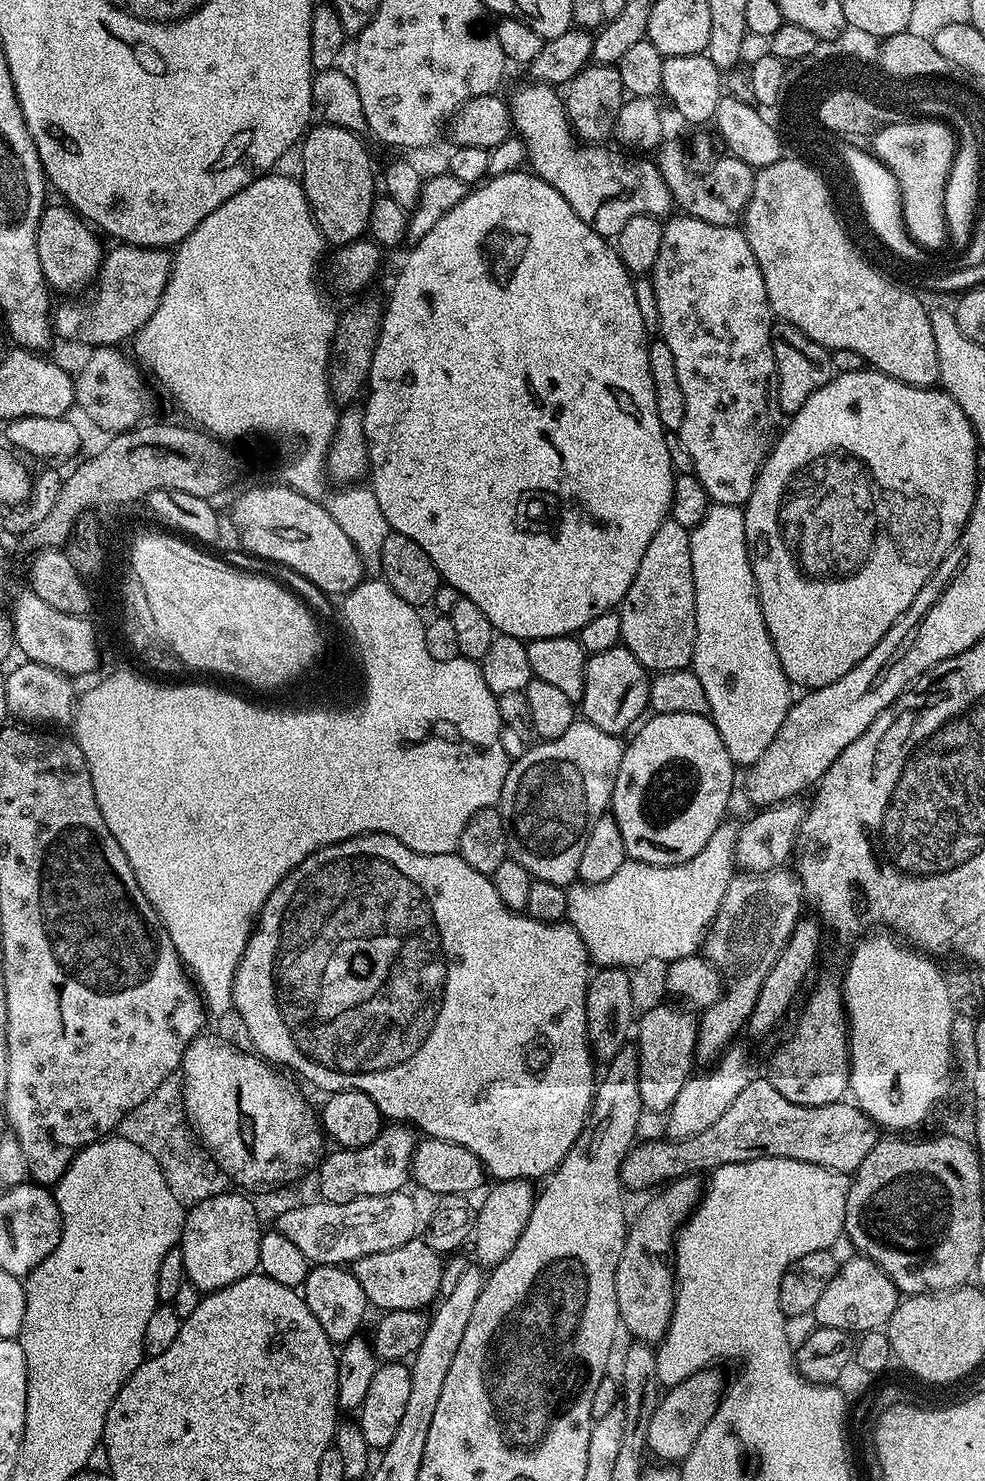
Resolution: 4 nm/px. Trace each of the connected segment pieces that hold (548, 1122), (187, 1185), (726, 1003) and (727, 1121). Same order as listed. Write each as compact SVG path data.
M370 832L367 836L355 836L349 840L319 848L317 852L305 858L290 875L284 876L282 882L278 882L278 886L270 894L270 898L266 898L260 915L256 918L252 929L252 937L248 940L238 970L234 974L232 1006L235 1015L240 1015L240 1020L244 1023L249 1038L252 1039L253 1046L251 1045L251 1047L263 1059L273 1065L279 1066L289 1073L297 1072L302 1079L309 1080L314 1087L325 1088L325 1093L328 1094L334 1092L365 1092L378 1106L381 1117L392 1122L403 1122L421 1133L424 1131L423 1135L425 1137L433 1136L450 1142L458 1142L458 1146L466 1146L466 1150L470 1150L470 1154L474 1154L480 1159L485 1173L493 1181L526 1180L537 1182L536 1180L541 1179L540 1181L543 1181L551 1176L556 1171L556 1167L567 1158L570 1146L574 1146L578 1134L582 1134L582 1130L588 1124L588 1115L592 1112L592 1101L596 1098L598 1068L596 1072L595 1066L597 1067L597 1065L594 1063L594 1053L588 1043L588 1019L586 1018L586 994L588 993L589 979L590 957L578 930L574 930L571 924L567 922L547 924L541 920L532 919L523 911L512 911L507 908L503 904L498 890L495 889L493 877L474 870L474 866L468 865L456 852L450 854L418 854L414 850L410 850L410 846L402 846L402 842L398 842L398 838L387 836L381 832Z
M169 1082L164 1087L154 1090L154 1094L150 1094L150 1098L142 1102L142 1106L127 1112L118 1129L123 1139L142 1146L142 1150L146 1150L146 1154L150 1154L150 1158L158 1162L166 1178L166 1186L170 1186L170 1194L177 1196L181 1204L185 1206L191 1206L197 1204L199 1200L234 1190L234 1182L226 1180L216 1170L216 1168L225 1168L224 1164L214 1166L202 1154L202 1150L198 1150L198 1146L188 1138L186 1132L190 1132L190 1128L198 1132L192 1114L186 1094L182 1092L178 1096L174 1090L174 1082Z
M784 866L773 872L741 871L733 875L730 886L724 888L718 914L704 936L702 955L720 971L726 987L718 1002L703 1009L699 1017L696 1059L701 1065L711 1065L735 1041L732 1039L745 1031L754 1002L758 1002L758 990L762 990L770 966L774 966L778 954L782 954L782 946L786 946L800 919L800 900L802 904L804 899L804 888L795 871Z
M754 1078L746 1090L730 1102L730 1110L726 1110L714 1126L702 1130L702 1134L685 1140L661 1138L637 1143L622 1162L620 1182L625 1189L655 1189L681 1176L708 1174L723 1164L752 1159L797 1159L826 1170L855 1174L862 1158L874 1150L877 1139L877 1125L855 1103L795 1104L778 1094L771 1079Z

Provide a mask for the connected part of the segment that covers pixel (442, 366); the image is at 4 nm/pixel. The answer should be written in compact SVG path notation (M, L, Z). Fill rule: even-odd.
M528 170L504 172L501 176L485 179L479 186L473 187L468 195L462 198L462 202L458 202L458 206L450 209L433 226L430 234L415 241L411 247L412 253L405 258L404 265L401 266L400 273L392 284L388 305L385 303L382 308L380 341L374 350L374 362L370 366L366 385L368 401L362 404L368 443L370 487L374 498L378 498L378 506L382 506L382 514L386 518L389 529L418 542L418 546L426 550L426 558L434 562L441 581L455 588L463 599L474 602L474 606L478 606L478 610L482 610L482 614L490 618L497 633L513 636L525 642L579 633L580 628L586 626L586 622L598 618L598 614L613 611L624 600L626 590L630 590L630 582L634 582L634 574L638 574L638 562L642 562L642 554L646 554L646 546L650 546L650 538L654 538L658 526L662 526L662 522L669 519L672 510L674 469L670 462L670 450L666 450L666 430L658 418L654 378L650 378L650 358L648 357L650 333L643 326L641 313L638 311L638 298L634 298L632 285L634 277L620 261L620 253L615 247L605 237L590 230L590 226L586 226L586 222L582 222L582 218L578 218L578 214L570 210L570 202L566 202L566 198L562 198L562 194L554 190L554 186L550 186L545 180Z

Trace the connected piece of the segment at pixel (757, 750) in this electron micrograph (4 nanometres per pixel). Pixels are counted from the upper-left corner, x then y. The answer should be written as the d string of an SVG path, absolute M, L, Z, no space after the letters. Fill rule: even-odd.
M712 504L708 507L706 518L702 518L702 522L698 522L698 526L691 529L690 532L690 562L694 570L694 594L696 595L696 637L694 638L694 654L692 655L690 669L694 675L698 676L699 681L702 682L702 687L706 692L706 701L709 702L707 715L714 722L718 734L722 734L722 742L730 754L733 765L741 766L740 764L744 764L743 766L751 766L755 764L758 758L762 758L762 754L766 754L766 748L770 746L770 742L774 742L774 738L778 734L786 714L792 709L794 703L792 691L794 691L794 688L788 679L788 675L782 670L782 662L778 662L778 654L774 650L774 642L770 638L770 634L766 630L766 622L762 618L762 606L756 593L754 570L748 561L743 507L726 506L725 504Z

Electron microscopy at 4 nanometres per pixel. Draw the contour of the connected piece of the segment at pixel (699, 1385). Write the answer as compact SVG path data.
M719 1367L703 1368L698 1374L690 1374L685 1380L677 1379L669 1392L665 1391L656 1401L656 1409L650 1418L650 1430L646 1430L648 1452L656 1455L660 1462L683 1462L690 1450L694 1450L694 1442L698 1442L698 1434L706 1430L706 1422L717 1419L720 1399L724 1396L724 1376Z

